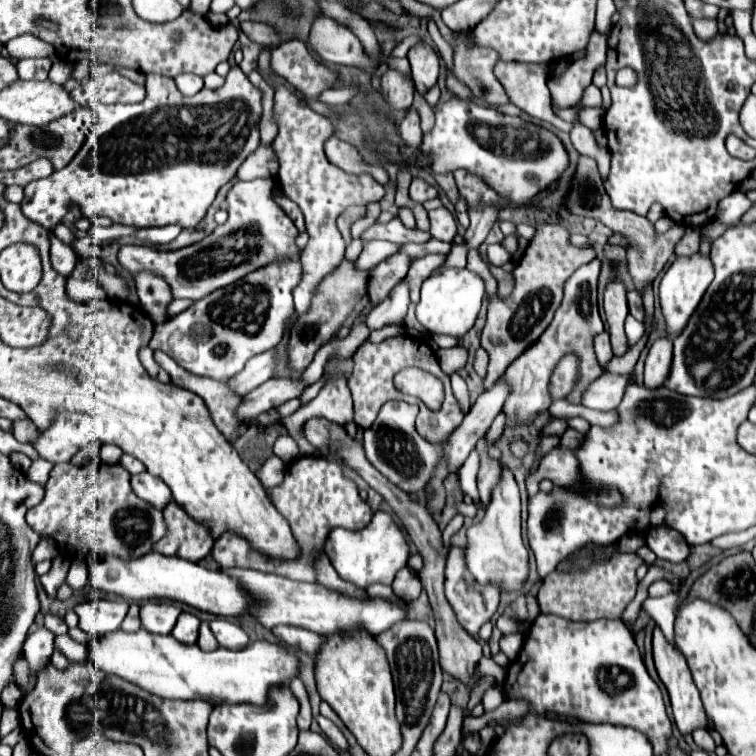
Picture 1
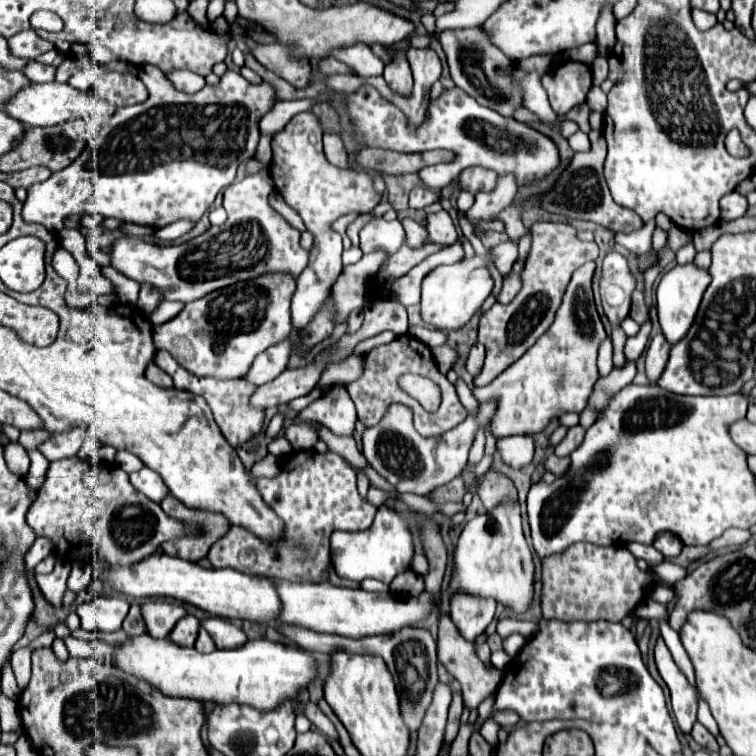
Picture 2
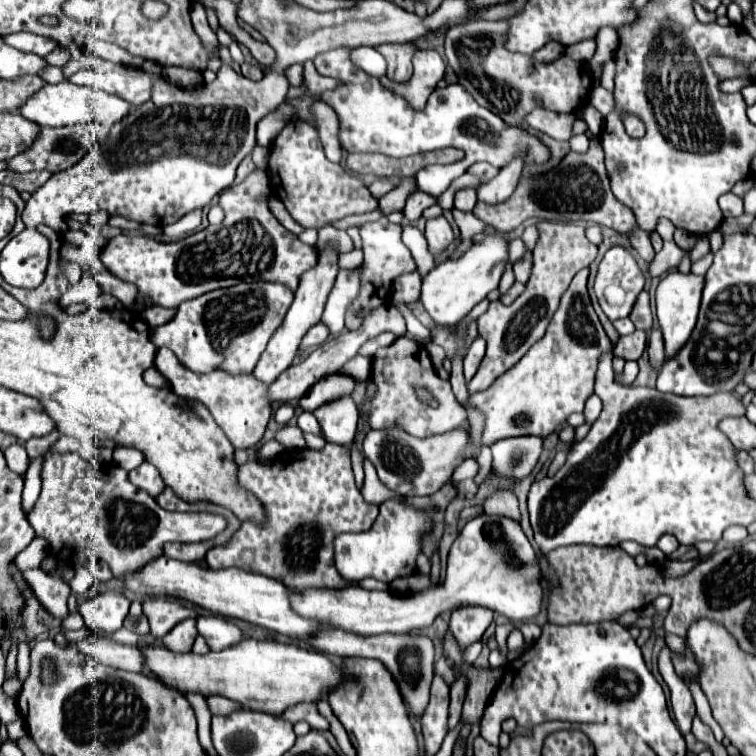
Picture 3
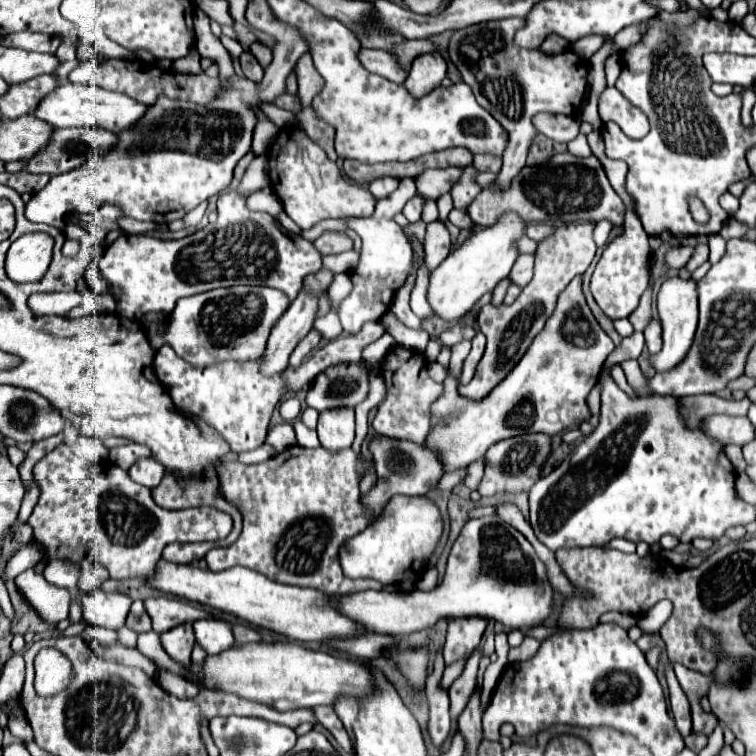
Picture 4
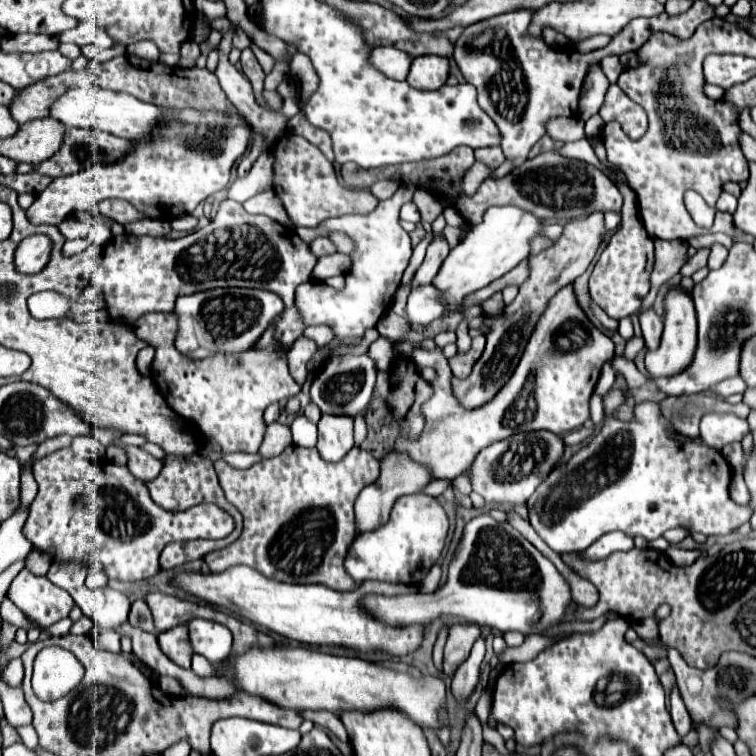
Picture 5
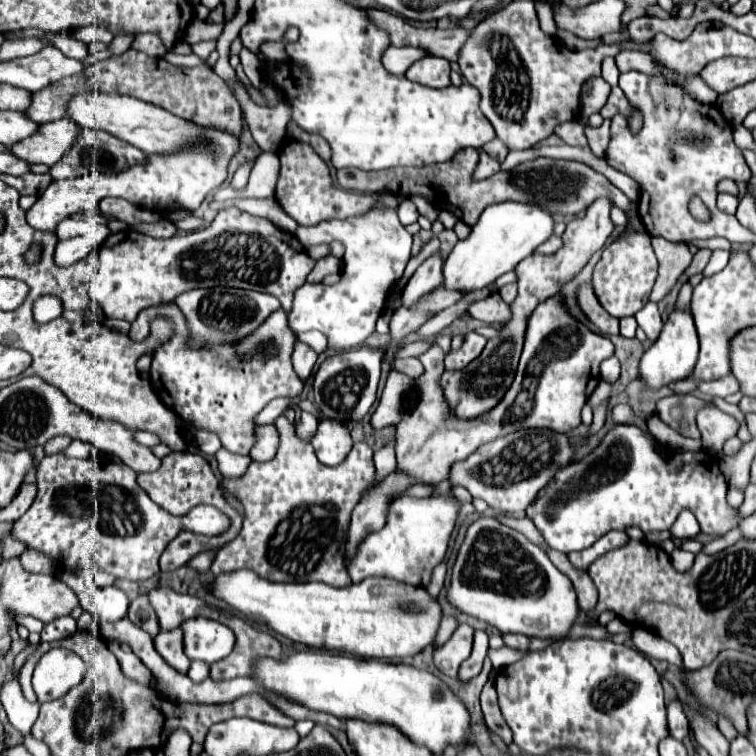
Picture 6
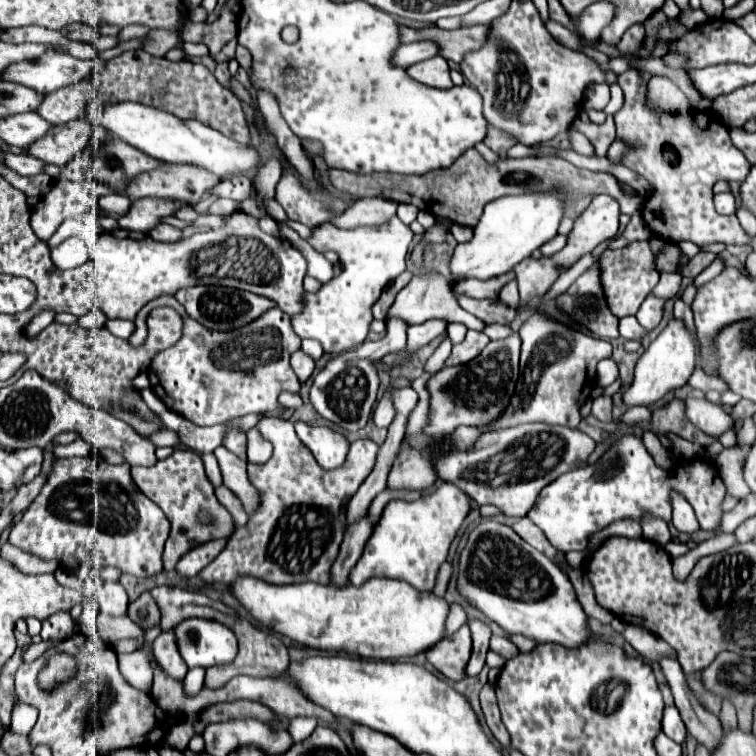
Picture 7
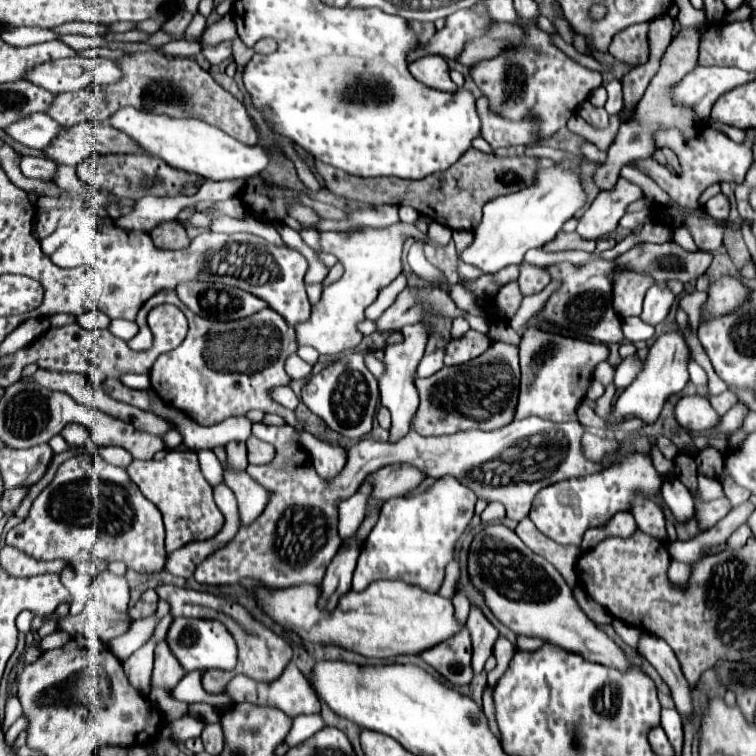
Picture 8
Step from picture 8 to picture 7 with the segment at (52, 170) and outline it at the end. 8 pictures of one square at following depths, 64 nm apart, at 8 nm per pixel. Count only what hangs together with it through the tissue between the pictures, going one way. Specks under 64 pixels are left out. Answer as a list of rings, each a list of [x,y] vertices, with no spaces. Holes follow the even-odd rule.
[[[6,152],[4,156],[4,162],[6,166],[10,166],[12,170],[16,170],[20,176],[36,176],[36,174],[42,174],[44,172],[44,166],[42,160],[36,160],[32,156],[26,156],[26,154],[10,154]]]

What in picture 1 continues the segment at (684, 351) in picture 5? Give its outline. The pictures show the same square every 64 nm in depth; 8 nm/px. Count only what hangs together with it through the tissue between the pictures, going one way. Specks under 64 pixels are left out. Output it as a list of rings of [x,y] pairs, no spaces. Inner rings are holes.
[[[694,254],[688,258],[676,258],[676,262],[666,270],[666,274],[660,282],[660,308],[662,308],[662,316],[666,322],[668,338],[676,338],[684,330],[684,324],[688,324],[692,312],[700,304],[700,300],[712,280],[714,280],[712,262],[710,262],[710,258],[704,258],[700,254]]]

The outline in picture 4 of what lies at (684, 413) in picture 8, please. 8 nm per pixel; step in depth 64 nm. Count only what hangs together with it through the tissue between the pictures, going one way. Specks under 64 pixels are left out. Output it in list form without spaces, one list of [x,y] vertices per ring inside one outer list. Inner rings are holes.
[[[726,414],[706,416],[702,430],[720,444],[744,446],[746,442],[754,440],[754,426],[750,430],[750,422],[738,416],[726,416]]]

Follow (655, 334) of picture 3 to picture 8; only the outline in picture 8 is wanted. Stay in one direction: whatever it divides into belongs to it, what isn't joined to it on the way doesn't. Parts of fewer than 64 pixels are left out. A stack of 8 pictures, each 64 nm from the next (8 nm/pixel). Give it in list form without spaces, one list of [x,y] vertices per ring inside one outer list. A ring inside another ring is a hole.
[[[660,284],[650,286],[646,292],[646,298],[644,298],[644,310],[642,310],[640,318],[652,326],[660,324],[668,316],[674,300],[676,300],[676,296],[672,294],[670,288],[660,286]]]

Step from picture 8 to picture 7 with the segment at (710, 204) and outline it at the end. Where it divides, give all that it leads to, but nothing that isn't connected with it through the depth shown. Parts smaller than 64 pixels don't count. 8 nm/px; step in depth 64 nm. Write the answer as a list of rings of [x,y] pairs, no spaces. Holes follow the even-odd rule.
[[[730,192],[716,194],[714,196],[714,206],[716,206],[716,210],[736,210],[736,200]]]

